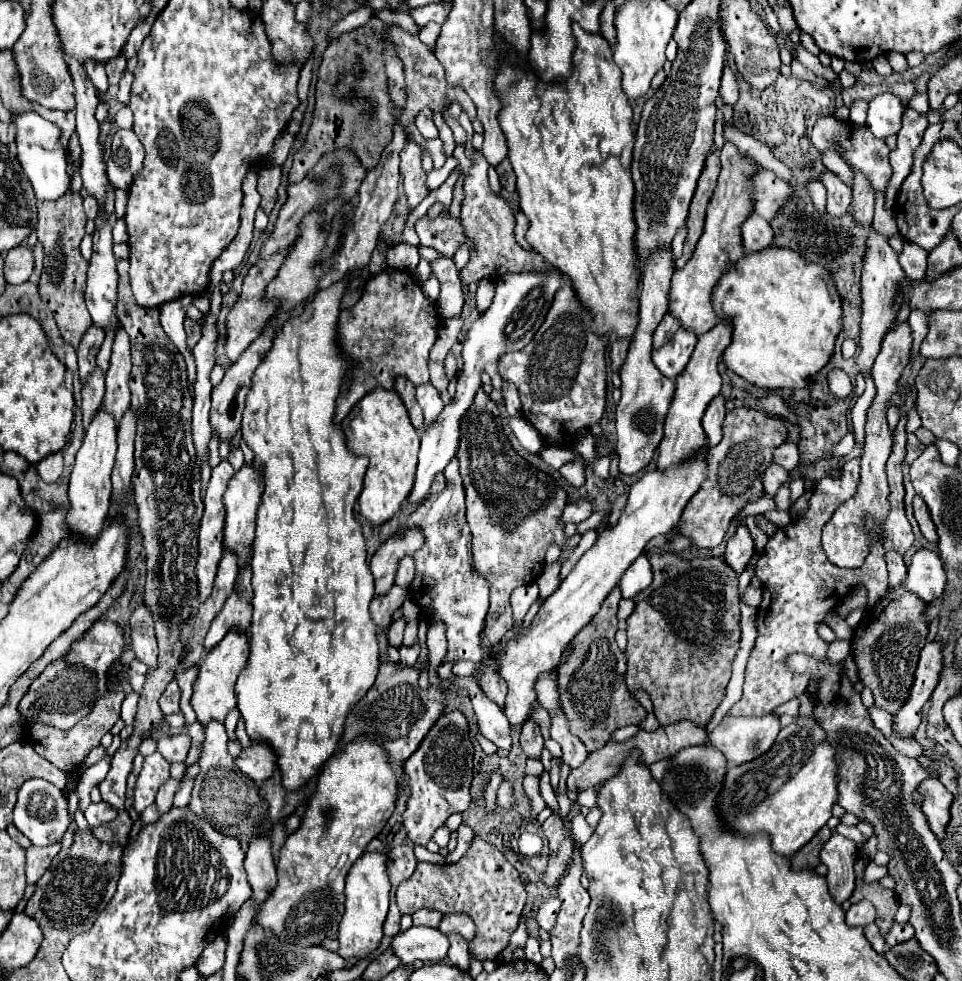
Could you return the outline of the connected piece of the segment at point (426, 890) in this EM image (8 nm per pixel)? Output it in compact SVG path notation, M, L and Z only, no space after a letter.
M474 836L470 848L456 864L426 864L418 862L408 882L402 882L396 890L396 902L402 914L414 914L420 908L432 908L444 914L464 912L476 924L476 936L468 942L470 952L480 960L496 958L508 946L512 932L518 928L518 920L526 902L524 884L516 868L504 858L504 854Z

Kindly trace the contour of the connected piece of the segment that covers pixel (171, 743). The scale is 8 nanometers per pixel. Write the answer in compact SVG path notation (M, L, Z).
M152 734L152 738L158 742L158 752L168 760L168 762L186 762L188 750L190 750L190 736L180 734L180 736L160 736Z

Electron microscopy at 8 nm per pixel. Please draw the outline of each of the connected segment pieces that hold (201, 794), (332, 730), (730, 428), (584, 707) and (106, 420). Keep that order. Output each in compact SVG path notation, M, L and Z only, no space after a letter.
M208 722L206 740L204 740L202 758L200 758L200 774L196 776L192 798L190 798L188 806L194 814L208 820L216 830L242 838L242 840L250 840L254 826L264 816L268 806L266 806L266 802L262 802L262 798L258 794L258 786L250 780L246 780L236 770L236 766L232 764L234 758L226 752L226 746L228 746L228 736L226 736L224 724Z
M334 200L322 212L312 212L302 220L302 234L294 250L266 288L266 296L280 300L276 314L292 310L298 302L304 302L306 308L300 316L290 318L274 336L274 346L254 372L242 416L242 436L254 450L254 466L264 466L266 490L258 508L252 556L254 614L248 628L250 656L238 676L236 698L248 736L274 750L286 790L306 786L336 752L346 714L372 688L380 666L376 624L368 610L374 598L374 582L366 566L364 536L354 518L354 504L362 490L368 458L348 452L344 432L332 422L340 384L350 366L336 344L340 300L348 288L346 278L326 290L318 290L314 296L318 278L330 270L330 260L314 264L314 258L326 244L330 220L344 204L346 200Z
M734 408L732 412L728 412L722 424L720 444L708 450L708 478L700 486L700 490L690 498L690 502L682 512L682 518L678 524L680 534L686 536L698 548L716 548L724 540L724 532L728 530L732 516L736 516L748 502L754 502L764 494L762 474L772 464L774 448L780 446L784 440L786 440L786 428L778 418L764 416L758 410L750 410L750 408Z
M620 588L604 600L600 612L580 630L572 642L568 660L558 668L558 694L562 710L570 722L570 732L580 738L588 752L602 748L616 728L640 724L646 718L646 710L634 700L626 688L626 654L616 646L614 632L618 628L618 602Z
M98 408L90 426L86 428L84 442L76 454L68 488L68 498L72 508L68 512L66 522L70 526L70 532L76 532L88 540L94 540L100 534L100 530L104 528L104 520L108 516L110 494L112 494L110 474L114 468L114 456L116 456L116 420L110 412Z

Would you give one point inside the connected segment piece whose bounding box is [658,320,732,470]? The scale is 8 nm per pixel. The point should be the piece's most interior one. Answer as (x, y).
(683, 436)

